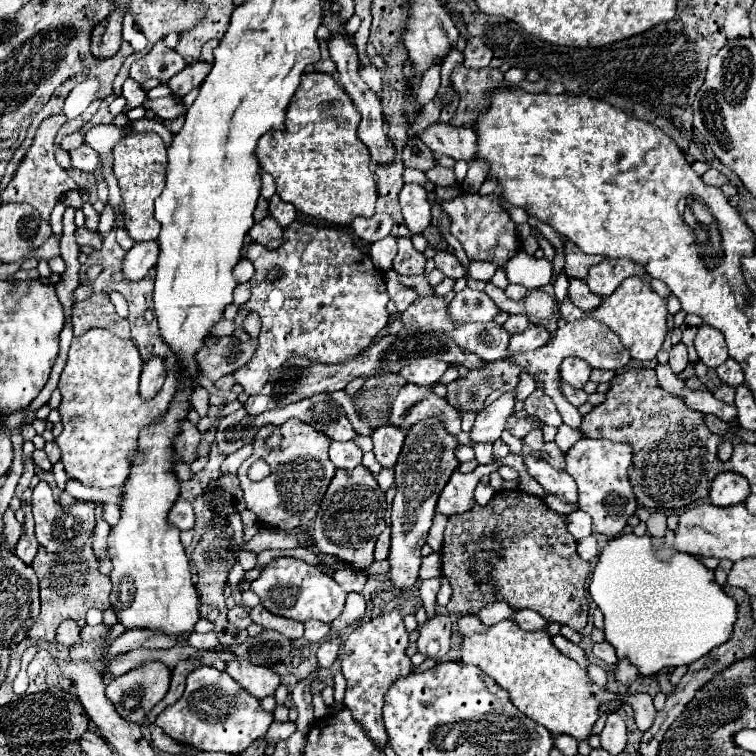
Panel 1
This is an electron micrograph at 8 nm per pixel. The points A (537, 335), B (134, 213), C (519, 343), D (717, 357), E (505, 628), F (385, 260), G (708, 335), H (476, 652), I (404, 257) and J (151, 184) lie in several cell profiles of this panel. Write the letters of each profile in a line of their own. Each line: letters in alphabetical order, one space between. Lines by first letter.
A C
B J
D G
E H
F
I

